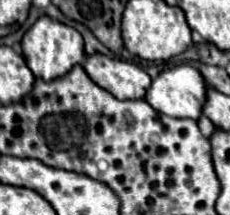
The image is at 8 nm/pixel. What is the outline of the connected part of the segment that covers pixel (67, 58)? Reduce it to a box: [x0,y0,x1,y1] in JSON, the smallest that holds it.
[21,17,85,81]

